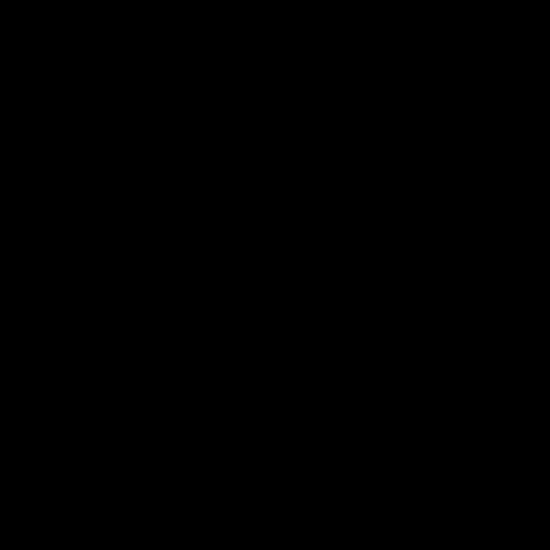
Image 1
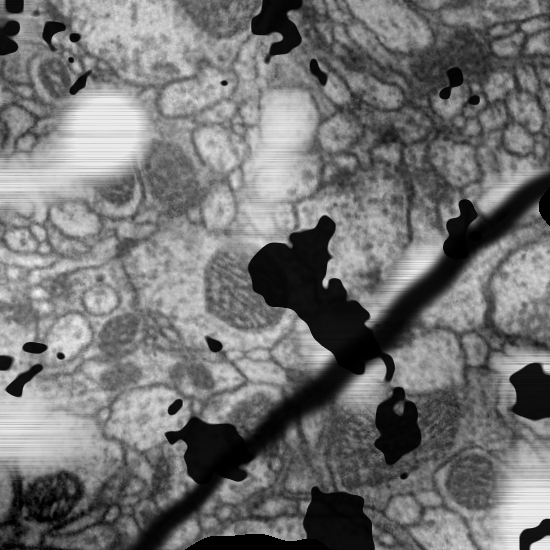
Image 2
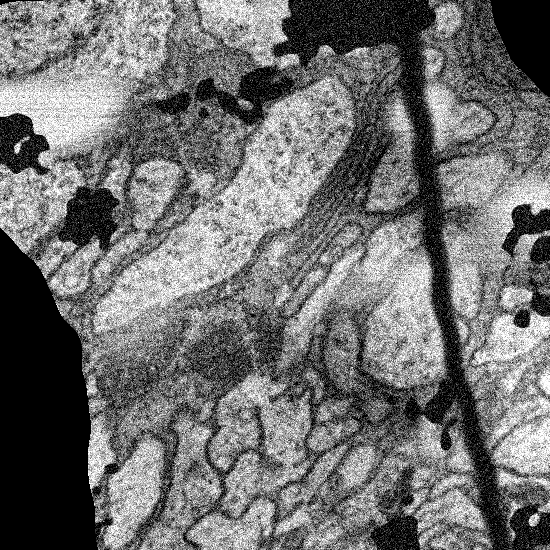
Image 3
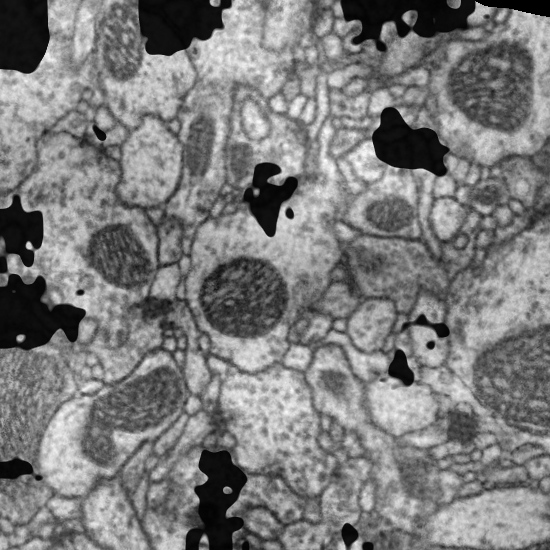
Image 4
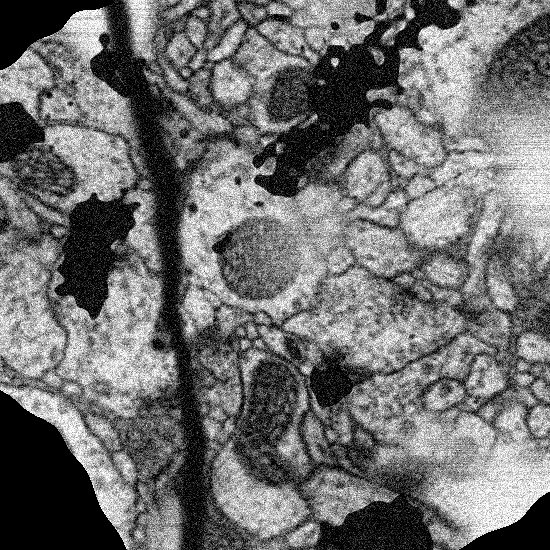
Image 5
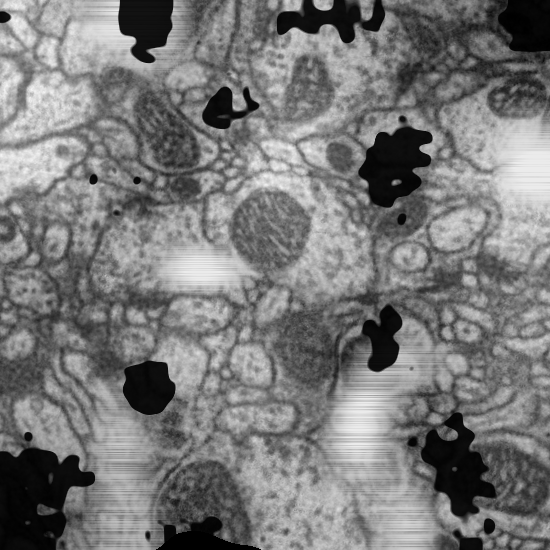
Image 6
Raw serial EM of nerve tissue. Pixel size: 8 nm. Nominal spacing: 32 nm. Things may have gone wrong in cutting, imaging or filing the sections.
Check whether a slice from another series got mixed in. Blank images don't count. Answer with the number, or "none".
3

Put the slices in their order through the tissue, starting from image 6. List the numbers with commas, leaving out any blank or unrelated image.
6, 2, 5, 4

